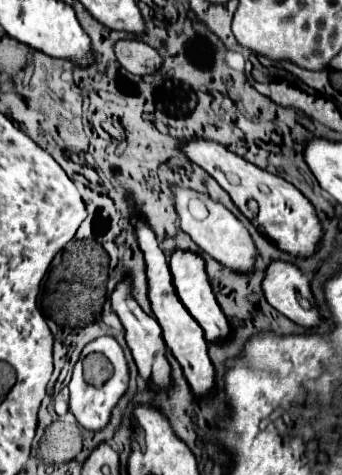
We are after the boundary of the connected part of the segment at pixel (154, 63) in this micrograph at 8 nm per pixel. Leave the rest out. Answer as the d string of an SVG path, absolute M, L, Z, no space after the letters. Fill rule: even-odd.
M120 39L116 43L116 57L124 69L136 75L150 75L162 65L160 53L140 39Z

